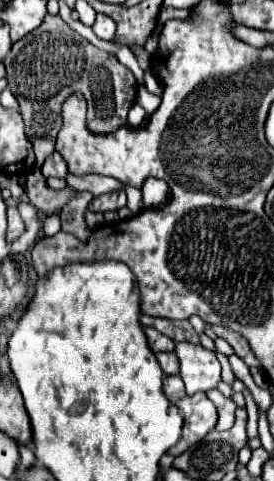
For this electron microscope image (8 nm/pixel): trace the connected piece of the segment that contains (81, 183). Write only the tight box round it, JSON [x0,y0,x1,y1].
[66,174,124,196]

